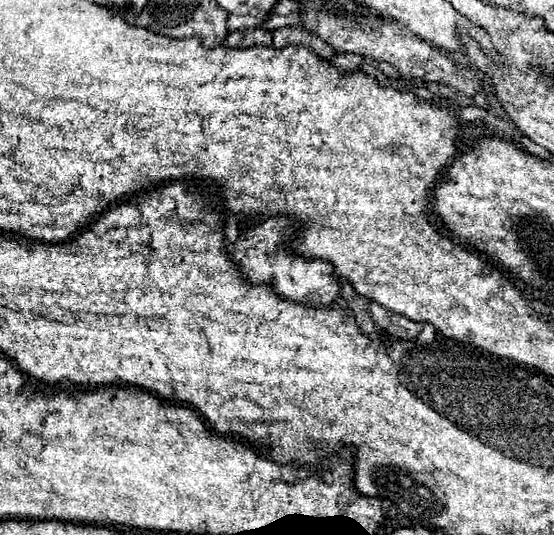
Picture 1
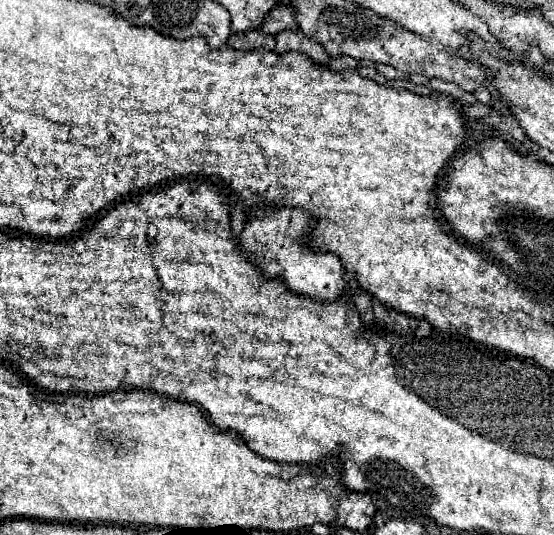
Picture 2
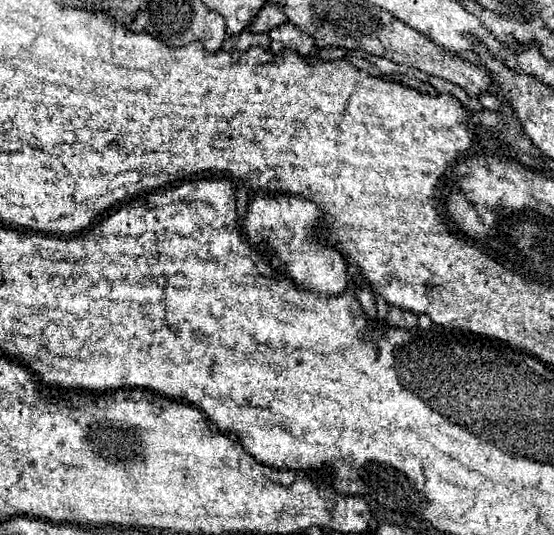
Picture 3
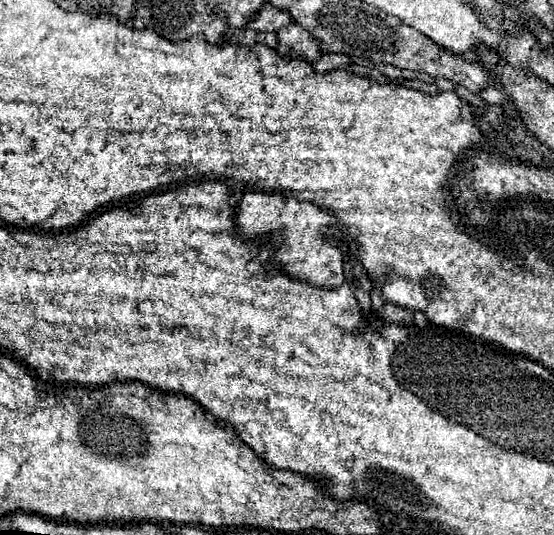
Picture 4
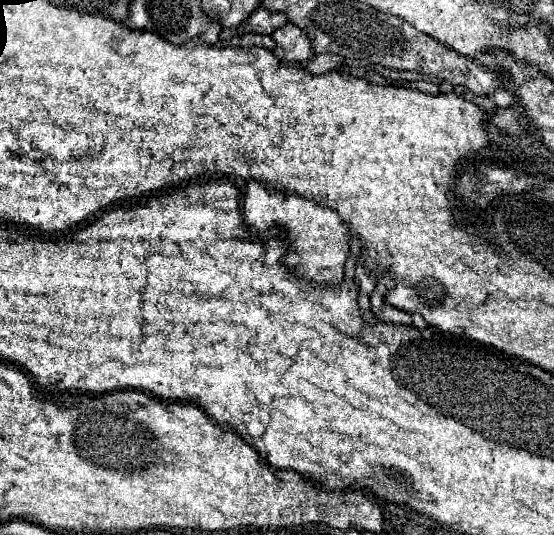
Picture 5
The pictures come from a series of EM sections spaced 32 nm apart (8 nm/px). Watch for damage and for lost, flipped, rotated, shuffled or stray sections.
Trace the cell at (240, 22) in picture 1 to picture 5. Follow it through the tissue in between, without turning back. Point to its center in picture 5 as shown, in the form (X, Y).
(225, 3)

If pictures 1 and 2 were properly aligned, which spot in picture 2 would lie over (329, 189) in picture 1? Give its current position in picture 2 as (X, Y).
(332, 185)

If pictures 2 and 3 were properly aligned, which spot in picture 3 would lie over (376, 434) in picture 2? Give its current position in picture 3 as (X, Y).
(374, 437)

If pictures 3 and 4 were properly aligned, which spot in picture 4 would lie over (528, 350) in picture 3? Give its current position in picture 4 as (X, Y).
(530, 354)

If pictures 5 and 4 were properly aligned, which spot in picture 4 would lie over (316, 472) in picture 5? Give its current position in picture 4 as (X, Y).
(314, 477)

